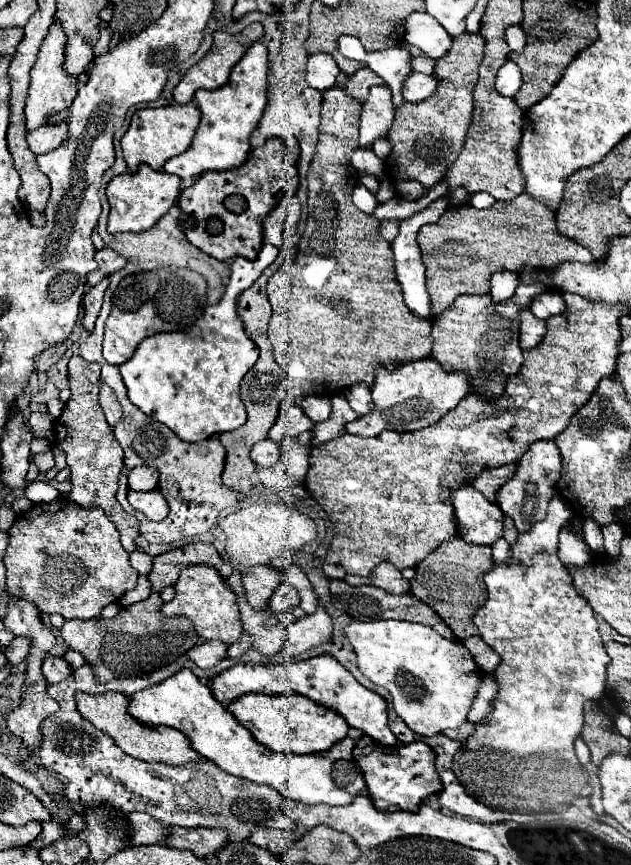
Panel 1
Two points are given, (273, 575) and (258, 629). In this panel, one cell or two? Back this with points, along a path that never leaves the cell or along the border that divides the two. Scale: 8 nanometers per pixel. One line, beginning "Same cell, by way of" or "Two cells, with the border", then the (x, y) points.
Two cells, with the border (241, 571), (242, 586), (244, 592), (246, 593), (246, 600), (249, 604), (249, 607), (252, 607), (254, 610), (257, 611), (265, 610)

